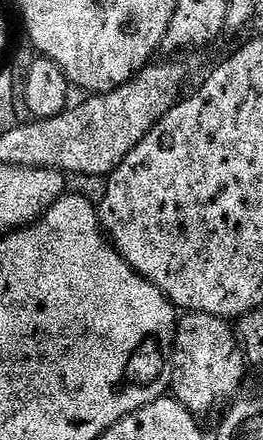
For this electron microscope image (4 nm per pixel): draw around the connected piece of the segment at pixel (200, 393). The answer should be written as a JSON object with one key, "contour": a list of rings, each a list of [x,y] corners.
{"contour":[[[193,312],[181,315],[180,329],[174,335],[172,394],[191,414],[203,416],[217,402],[236,393],[246,368],[247,356],[240,349],[235,327],[227,319]]]}

